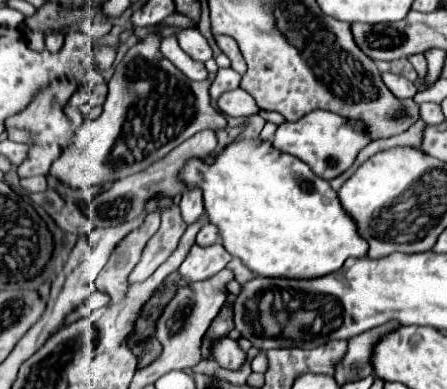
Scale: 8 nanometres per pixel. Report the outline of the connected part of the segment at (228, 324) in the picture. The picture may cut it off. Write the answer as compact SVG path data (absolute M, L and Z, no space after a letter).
M228 294L226 298L226 304L222 306L220 314L214 318L212 326L208 328L208 332L204 336L201 346L201 352L203 358L208 358L208 346L214 338L220 338L220 336L226 336L232 328L234 328L234 322L232 322L232 304L234 304L234 296Z

